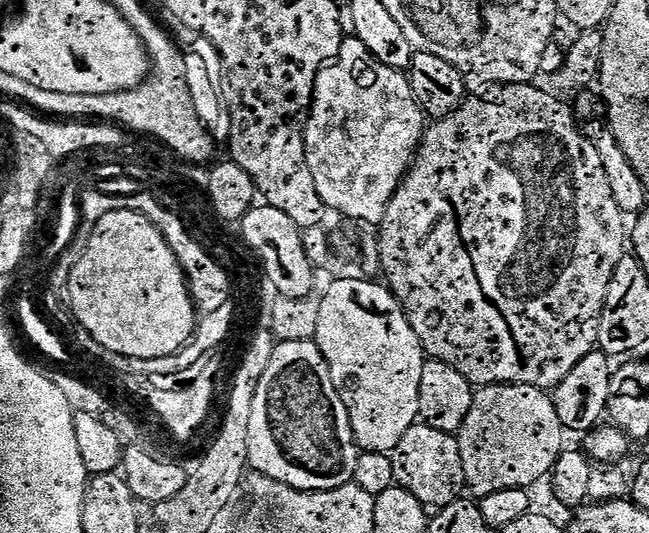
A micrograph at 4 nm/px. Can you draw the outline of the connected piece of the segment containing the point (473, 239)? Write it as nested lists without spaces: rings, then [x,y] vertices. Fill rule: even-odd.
[[[532,82],[526,84],[506,84],[497,91],[500,93],[498,93],[492,100],[477,99],[475,102],[469,103],[466,110],[474,110],[474,112],[478,112],[478,116],[476,116],[476,120],[474,120],[474,122],[470,122],[470,120],[466,119],[472,118],[472,115],[465,111],[463,114],[457,114],[451,118],[444,118],[439,122],[433,123],[436,125],[434,125],[433,128],[431,125],[428,135],[425,137],[423,146],[419,149],[418,155],[404,183],[401,184],[400,189],[396,192],[396,197],[392,200],[392,207],[389,211],[388,218],[379,229],[379,232],[381,231],[380,240],[378,239],[380,262],[383,275],[388,275],[388,280],[386,279],[387,287],[391,288],[392,291],[396,293],[397,300],[403,302],[404,313],[408,316],[410,326],[414,326],[414,330],[422,342],[425,353],[427,353],[431,359],[439,360],[441,364],[449,364],[449,366],[454,370],[461,372],[462,375],[464,375],[464,377],[473,385],[488,383],[500,384],[496,386],[523,386],[529,390],[552,390],[555,389],[558,384],[562,383],[572,371],[579,369],[583,360],[587,358],[591,352],[597,351],[602,321],[605,319],[606,309],[609,307],[608,291],[612,288],[612,279],[615,278],[616,271],[619,270],[620,263],[624,260],[624,255],[626,255],[627,252],[629,255],[630,252],[630,220],[628,224],[627,218],[624,217],[624,208],[620,205],[620,200],[616,197],[615,190],[612,189],[612,180],[608,177],[608,168],[604,165],[603,154],[600,153],[590,141],[584,140],[583,134],[580,133],[579,126],[581,127],[581,125],[578,123],[573,109],[569,107],[569,105],[567,106],[564,102],[560,101],[559,98],[561,99],[561,97],[559,95],[553,94],[554,96],[551,96],[550,93],[543,92],[540,88],[535,88],[536,86],[537,85]],[[530,110],[532,110],[532,112],[558,112],[558,120],[560,120],[560,122],[558,122],[558,126],[556,126],[556,118],[546,118],[546,128],[550,128],[550,162],[548,162],[548,170],[524,170],[524,166],[522,166],[524,156],[526,156],[526,154],[528,154],[528,156],[532,156],[532,154],[534,154],[534,150],[536,150],[536,146],[538,146],[538,138],[536,138],[536,142],[534,142],[534,144],[530,144],[530,148],[528,148],[528,144],[526,144],[526,146],[522,146],[522,136],[520,136],[520,134],[512,138],[512,112],[520,112],[520,116],[522,116],[522,112],[530,112]],[[500,128],[502,128],[502,162],[498,162],[498,160],[496,160],[496,158],[498,158],[498,154],[496,154],[496,142],[498,142],[498,140],[496,140],[496,138],[492,138],[494,134],[498,134],[498,130],[500,130]],[[548,212],[576,212],[576,216],[572,216],[572,218],[570,218],[570,222],[578,222],[578,224],[568,224],[566,228],[558,228],[558,230],[566,230],[566,232],[580,232],[580,234],[556,234],[556,232],[554,232],[556,228],[552,228],[552,226],[538,226],[538,222],[536,222],[536,220],[538,220],[538,218],[540,218],[540,220],[548,218]],[[400,260],[420,260],[420,264],[404,264],[400,268]]]

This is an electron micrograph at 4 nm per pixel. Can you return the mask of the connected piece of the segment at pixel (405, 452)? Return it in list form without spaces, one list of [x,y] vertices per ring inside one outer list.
[[[427,422],[417,423],[404,436],[392,465],[396,484],[405,488],[425,509],[448,508],[463,492],[466,492],[464,463],[462,462],[461,441],[456,441],[451,431],[443,432],[430,427]]]

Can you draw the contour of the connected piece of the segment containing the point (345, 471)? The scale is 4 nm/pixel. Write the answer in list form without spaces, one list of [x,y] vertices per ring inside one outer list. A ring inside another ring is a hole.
[[[315,339],[277,343],[270,366],[254,394],[251,419],[248,468],[261,472],[265,481],[284,484],[299,492],[329,492],[355,481],[362,449],[350,426],[346,402],[338,394],[334,378],[330,378],[330,366]]]

